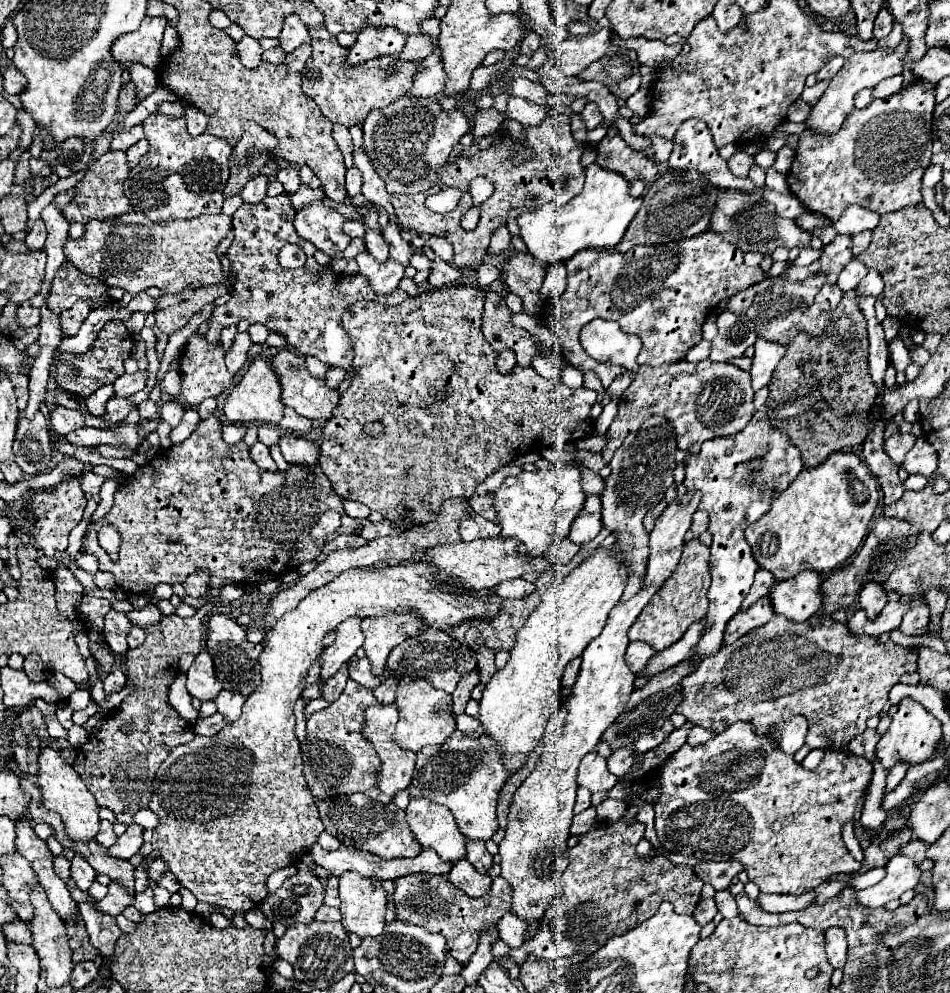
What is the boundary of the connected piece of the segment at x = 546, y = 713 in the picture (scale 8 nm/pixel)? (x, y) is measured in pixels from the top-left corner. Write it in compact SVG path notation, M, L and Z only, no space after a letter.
M598 549L568 577L556 579L542 595L542 603L528 617L516 635L508 663L488 681L480 701L480 723L484 735L492 737L500 747L508 775L524 769L530 751L544 735L546 719L558 709L558 689L570 659L578 657L588 643L600 635L610 609L620 601L626 571L614 557L614 549Z

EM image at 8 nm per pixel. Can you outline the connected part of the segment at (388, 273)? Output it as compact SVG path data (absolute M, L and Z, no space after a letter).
M360 253L356 257L356 263L360 267L360 275L364 275L374 293L380 295L390 295L394 289L398 289L398 283L404 277L404 267L392 259L382 265L374 257L370 257L370 253Z

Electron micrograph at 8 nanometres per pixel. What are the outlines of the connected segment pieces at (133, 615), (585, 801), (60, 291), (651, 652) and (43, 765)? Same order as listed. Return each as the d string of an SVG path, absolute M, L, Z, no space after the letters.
M148 603L144 609L138 609L138 611L130 611L128 613L128 619L138 625L138 627L150 627L150 625L158 625L162 621L162 611L154 605L154 603Z
M578 789L578 795L576 795L576 805L574 805L574 813L582 813L584 809L590 807L590 793L586 789Z
M66 261L56 271L46 305L60 316L62 311L70 308L70 305L76 303L76 299L80 299L80 297L94 299L94 301L98 301L100 307L110 303L104 281L98 281L96 277L90 277L90 275L82 273L80 269L74 269L74 265L70 265L70 261Z
M634 641L626 651L626 665L630 667L632 673L640 673L654 655L656 655L656 649L650 649L650 645L642 641Z
M42 749L40 757L38 757L38 787L42 791L42 805L48 811L56 811L62 821L66 823L66 833L72 841L92 841L98 833L98 803L94 801L94 795L86 789L86 785L82 783L82 779L78 777L78 773L74 773L72 765L64 763L62 757L58 755L58 751L54 749Z

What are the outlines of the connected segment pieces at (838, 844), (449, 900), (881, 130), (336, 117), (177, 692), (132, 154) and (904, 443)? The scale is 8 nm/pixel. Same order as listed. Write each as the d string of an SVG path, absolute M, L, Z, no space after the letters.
M738 721L730 727L726 727L722 733L716 733L716 737L712 737L710 741L702 743L702 745L682 745L676 753L670 755L670 759L666 761L666 765L662 765L662 773L658 773L660 785L662 785L662 797L658 801L654 801L654 811L656 811L656 835L660 845L670 851L670 853L680 853L680 855L694 855L698 859L712 859L712 861L742 861L748 879L754 881L760 887L760 893L804 893L806 889L816 889L820 883L828 881L834 873L852 873L852 871L860 871L860 863L848 853L844 841L842 841L842 827L852 821L854 817L854 809L856 805L866 797L866 789L870 785L872 779L872 763L864 757L856 757L848 751L834 751L834 753L826 753L826 757L822 759L822 763L814 769L814 771L806 771L800 767L800 763L794 761L792 755L774 749L774 741L770 741L770 737L758 737L754 735L752 727L744 721Z
M412 873L406 877L398 877L394 885L396 885L394 891L396 919L420 925L430 933L442 933L446 937L446 957L454 957L462 967L474 955L482 931L496 927L502 915L510 909L510 885L502 877L496 877L492 881L492 889L478 899L466 897L466 893L450 885L450 881L444 875Z
M918 81L908 89L892 95L890 99L874 99L866 109L854 109L852 115L842 123L838 133L812 133L806 129L800 133L800 145L794 157L794 163L788 173L790 191L802 201L808 211L838 221L840 215L852 207L860 205L872 209L880 215L898 211L908 205L922 201L920 195L920 177L930 165L932 157L932 111L934 111L934 85Z
M325 27L309 29L312 54L302 71L302 88L308 97L316 101L320 111L332 121L342 123L346 127L360 125L372 109L380 109L402 97L410 85L412 75L420 63L404 63L398 55L380 57L366 61L362 65L348 67L344 65L348 49L341 47L335 36L328 33Z
M178 673L174 683L170 685L170 705L178 711L178 715L190 723L198 719L198 711L192 707L192 695L186 689L186 675Z
M140 139L136 145L132 145L128 151L126 151L126 157L128 157L128 165L130 167L136 167L138 161L142 159L142 155L148 151L148 141L146 139Z
M896 433L884 441L884 449L890 455L890 459L896 465L900 465L904 461L904 455L910 451L910 447L914 447L914 443L916 443L916 437L912 433L904 433L904 435Z

